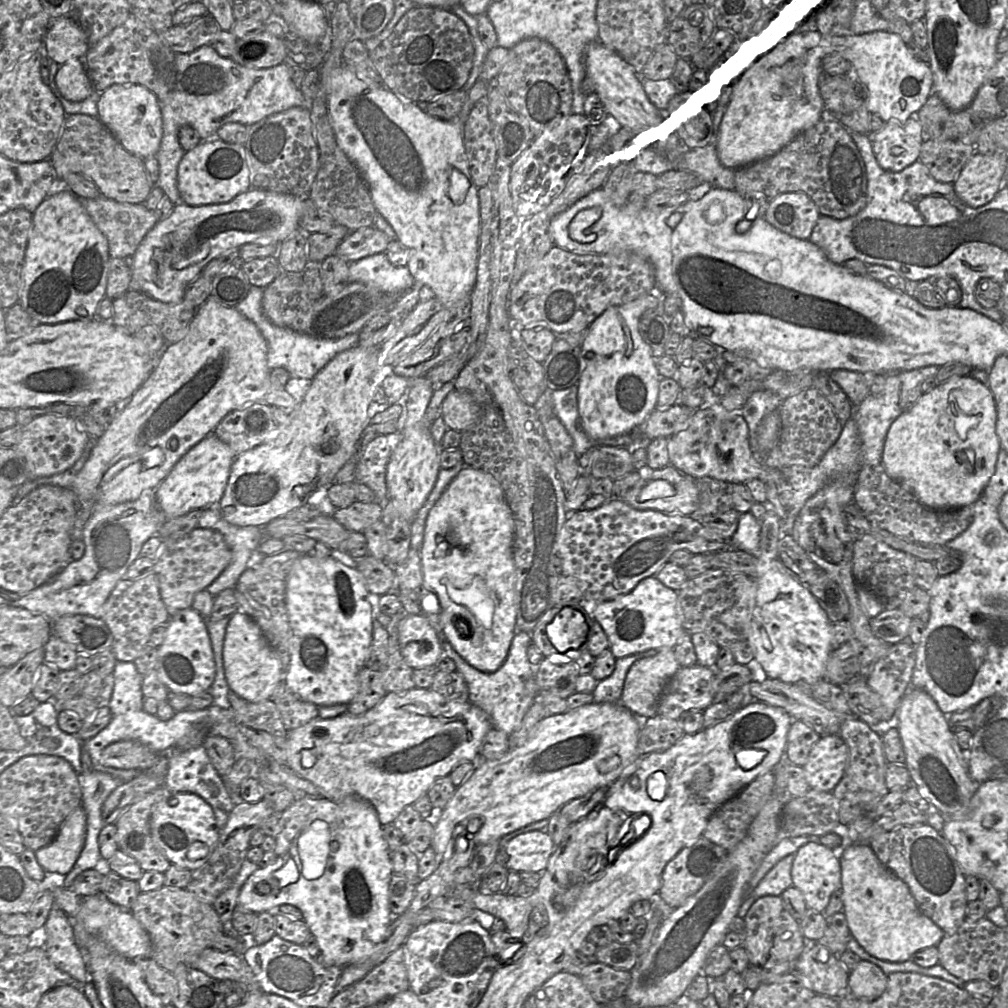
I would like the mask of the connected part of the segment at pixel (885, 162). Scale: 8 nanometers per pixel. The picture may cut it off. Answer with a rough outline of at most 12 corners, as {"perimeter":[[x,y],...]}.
{"perimeter":[[916,114],[869,134],[877,163],[899,172],[919,159]]}

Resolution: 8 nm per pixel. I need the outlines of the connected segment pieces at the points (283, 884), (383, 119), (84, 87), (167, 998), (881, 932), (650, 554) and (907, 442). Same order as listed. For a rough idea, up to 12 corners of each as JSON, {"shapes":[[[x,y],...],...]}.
{"shapes":[[[314,800],[237,905],[302,912],[327,965],[366,960],[392,922],[375,808]],[[319,67],[337,143],[447,308],[476,284],[464,122]],[[83,59],[62,64],[61,95],[83,101],[95,91]],[[153,959],[135,962],[163,1005],[176,992],[173,975]],[[867,844],[839,854],[850,935],[905,962],[945,933]],[[619,498],[569,512],[562,574],[587,601],[729,541],[689,515]],[[953,376],[890,425],[882,465],[927,508],[974,504],[1001,449]]]}

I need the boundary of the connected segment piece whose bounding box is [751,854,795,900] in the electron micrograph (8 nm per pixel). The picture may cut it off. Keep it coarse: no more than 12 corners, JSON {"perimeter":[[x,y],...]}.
{"perimeter":[[790,854],[751,892],[755,900],[781,896],[793,886]]}

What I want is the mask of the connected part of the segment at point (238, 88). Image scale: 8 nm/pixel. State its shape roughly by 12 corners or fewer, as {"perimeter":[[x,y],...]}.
{"perimeter":[[177,53],[157,185],[182,203],[183,125],[204,141],[307,106],[285,63]]}

